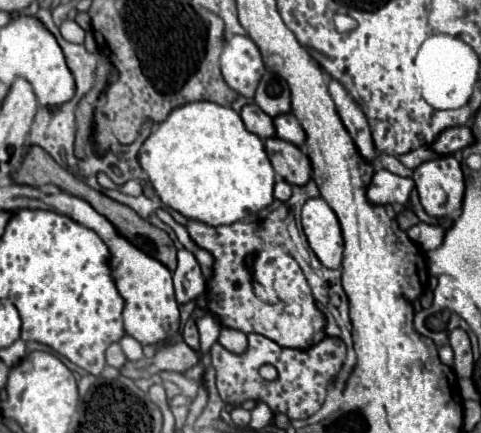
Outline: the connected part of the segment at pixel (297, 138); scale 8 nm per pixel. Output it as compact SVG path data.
M282 114L282 116L274 118L274 126L276 126L276 136L278 138L282 138L286 142L292 142L296 146L302 146L306 142L306 132L292 114Z

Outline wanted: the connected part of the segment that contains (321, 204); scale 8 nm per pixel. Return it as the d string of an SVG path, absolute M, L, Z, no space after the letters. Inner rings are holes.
M310 198L302 208L302 228L310 248L326 268L342 266L342 232L336 214L322 198Z

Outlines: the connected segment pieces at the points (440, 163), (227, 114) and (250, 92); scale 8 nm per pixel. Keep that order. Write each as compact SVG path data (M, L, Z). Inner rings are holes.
M440 156L422 162L412 178L426 214L444 218L462 206L464 174L454 156Z
M190 102L156 124L138 154L160 200L188 220L222 226L246 220L274 202L276 174L264 142L244 128L238 112L214 102Z
M232 36L224 42L220 68L226 84L246 98L254 98L256 86L264 74L258 46L248 36Z

